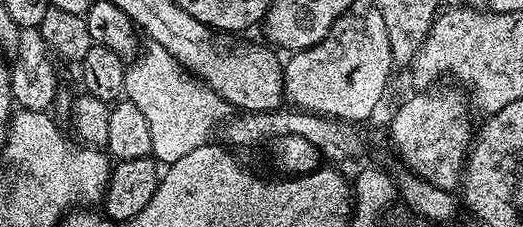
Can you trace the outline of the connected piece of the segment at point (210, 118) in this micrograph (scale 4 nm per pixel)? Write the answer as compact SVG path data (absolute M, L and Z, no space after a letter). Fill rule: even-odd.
M151 41L143 44L136 58L127 64L124 73L123 98L134 101L150 124L151 158L167 165L186 157L193 149L213 138L212 130L229 118L228 102L214 93L195 75L184 70L180 62L162 45Z

